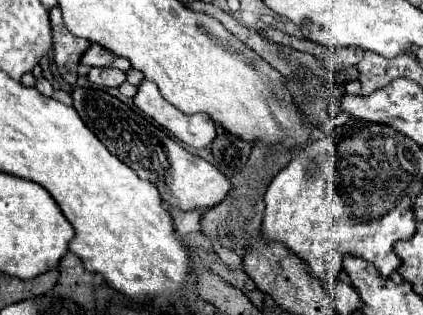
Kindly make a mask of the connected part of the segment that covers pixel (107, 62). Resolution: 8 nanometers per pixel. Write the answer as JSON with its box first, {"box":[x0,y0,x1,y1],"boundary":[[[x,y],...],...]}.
{"box":[81,43,131,71],"boundary":[[[93,43],[87,53],[81,57],[81,63],[89,65],[89,67],[117,67],[121,71],[127,71],[131,67],[131,63],[127,59],[121,59],[117,55],[113,55],[109,49]]]}

